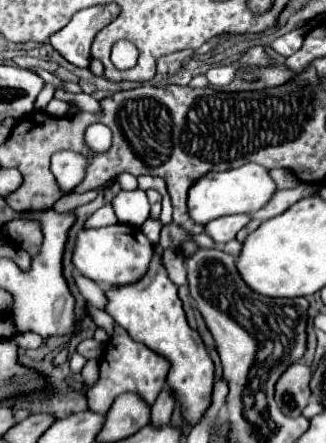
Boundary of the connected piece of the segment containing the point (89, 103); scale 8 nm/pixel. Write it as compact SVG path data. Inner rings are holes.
M57 89L54 97L75 104L81 111L92 113L101 112L100 103L90 94L74 94Z

